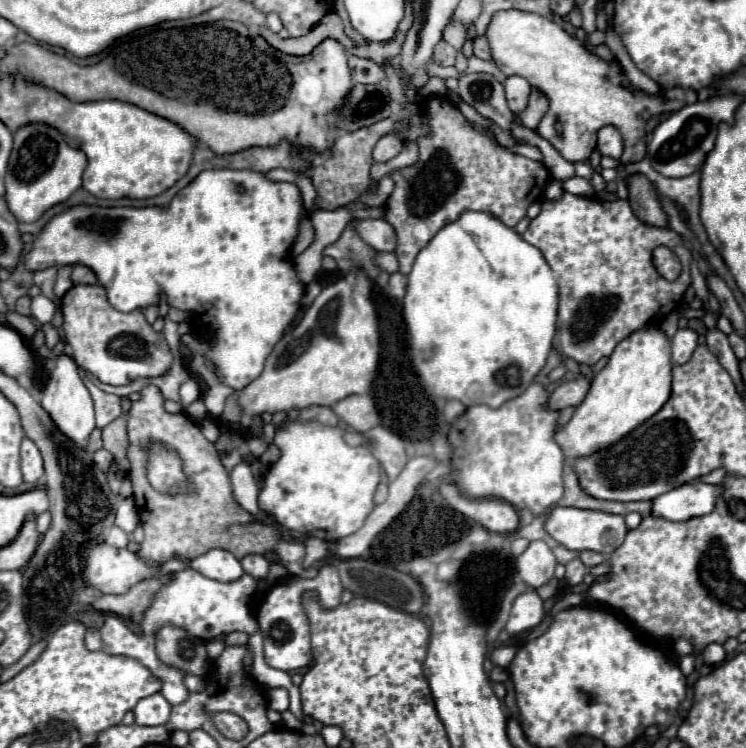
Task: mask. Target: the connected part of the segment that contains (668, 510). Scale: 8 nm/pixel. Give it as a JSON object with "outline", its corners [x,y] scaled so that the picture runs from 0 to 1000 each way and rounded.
{"outline":[[[941,644],[914,647],[877,666],[874,687],[901,695],[901,698],[925,695],[930,690],[952,687],[960,679],[968,660],[971,660],[968,647],[941,647]]]}

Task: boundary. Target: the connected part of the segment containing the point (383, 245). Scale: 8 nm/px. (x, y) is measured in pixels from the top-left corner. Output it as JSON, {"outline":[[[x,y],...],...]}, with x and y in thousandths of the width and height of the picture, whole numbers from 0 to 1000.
{"outline":[[[517,291],[483,294],[477,307],[485,316],[485,321],[491,326],[496,326],[499,332],[504,332],[507,337],[528,337],[534,318],[531,318],[531,310]]]}

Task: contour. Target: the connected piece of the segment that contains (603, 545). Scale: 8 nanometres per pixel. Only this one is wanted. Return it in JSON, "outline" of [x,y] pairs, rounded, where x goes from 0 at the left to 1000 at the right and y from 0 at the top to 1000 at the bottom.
{"outline":[[[745,676],[732,693],[732,711],[761,735],[796,735],[807,741],[820,741],[836,725],[836,690]]]}

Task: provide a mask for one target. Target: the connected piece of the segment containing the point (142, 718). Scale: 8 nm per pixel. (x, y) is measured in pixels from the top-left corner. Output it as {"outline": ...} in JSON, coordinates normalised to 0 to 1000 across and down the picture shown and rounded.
{"outline":[[[204,928],[198,933],[190,933],[180,947],[182,968],[185,971],[217,971],[225,965],[228,947],[231,944],[223,939],[223,933],[217,933],[217,928]]]}

